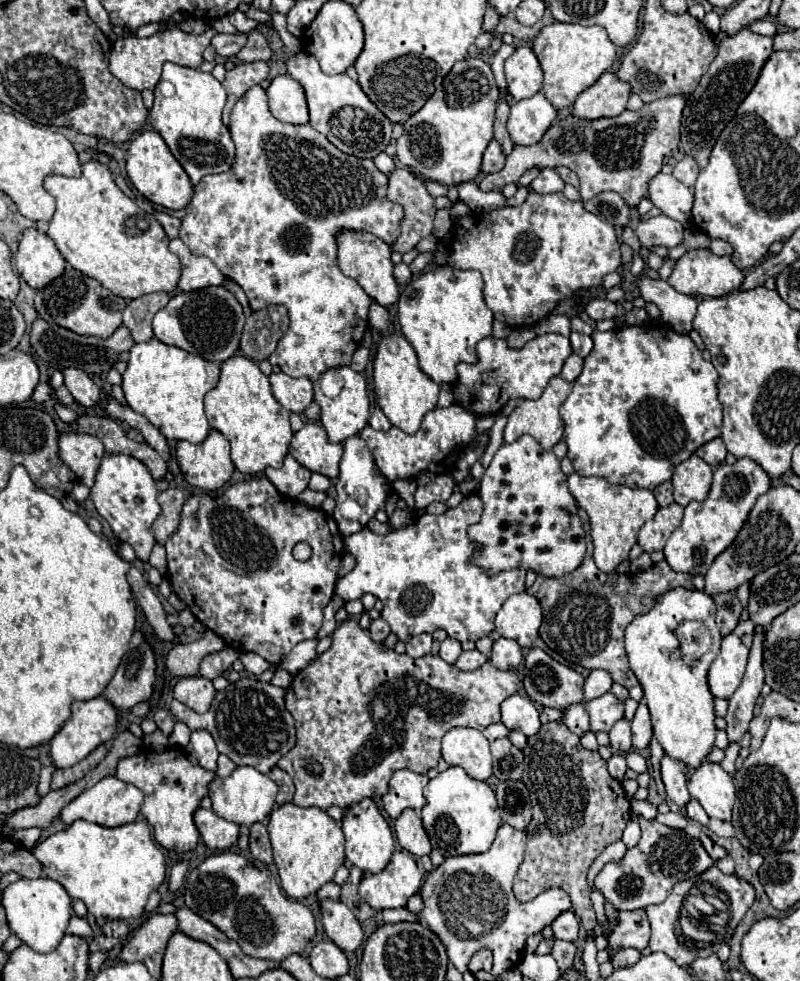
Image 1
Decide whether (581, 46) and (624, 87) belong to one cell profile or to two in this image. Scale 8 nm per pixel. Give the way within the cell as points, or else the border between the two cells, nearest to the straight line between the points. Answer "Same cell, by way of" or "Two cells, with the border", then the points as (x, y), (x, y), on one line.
Two cells, with the border (570, 111), (574, 107), (578, 96), (584, 90), (593, 86), (604, 72), (609, 71)

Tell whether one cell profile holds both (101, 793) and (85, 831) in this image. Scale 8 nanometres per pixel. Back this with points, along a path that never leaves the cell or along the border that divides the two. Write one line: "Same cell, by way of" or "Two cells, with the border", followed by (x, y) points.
Two cells, with the border (67, 825), (72, 824), (76, 820), (86, 820), (86, 822), (93, 822), (100, 826), (117, 828), (132, 822)

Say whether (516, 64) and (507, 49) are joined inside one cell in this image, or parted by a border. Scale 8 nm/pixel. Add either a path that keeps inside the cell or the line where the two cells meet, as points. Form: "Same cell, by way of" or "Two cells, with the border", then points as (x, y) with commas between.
Two cells, with the border (515, 101), (514, 97), (509, 93), (507, 87), (505, 77), (505, 61), (514, 53), (516, 44)

